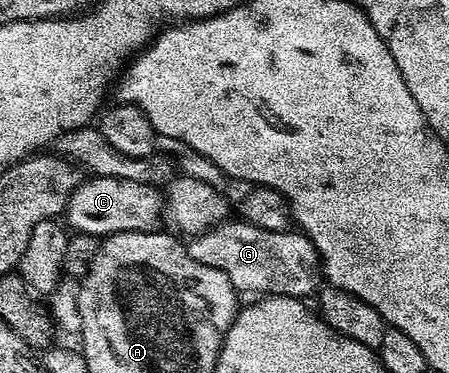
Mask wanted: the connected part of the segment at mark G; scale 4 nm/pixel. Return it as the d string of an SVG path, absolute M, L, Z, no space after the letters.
M226 220L201 234L192 235L187 245L194 260L219 268L238 292L250 290L253 296L282 294L305 300L308 294L309 297L316 295L323 282L321 258L315 244L311 244L307 235L292 229L267 232L249 222Z

